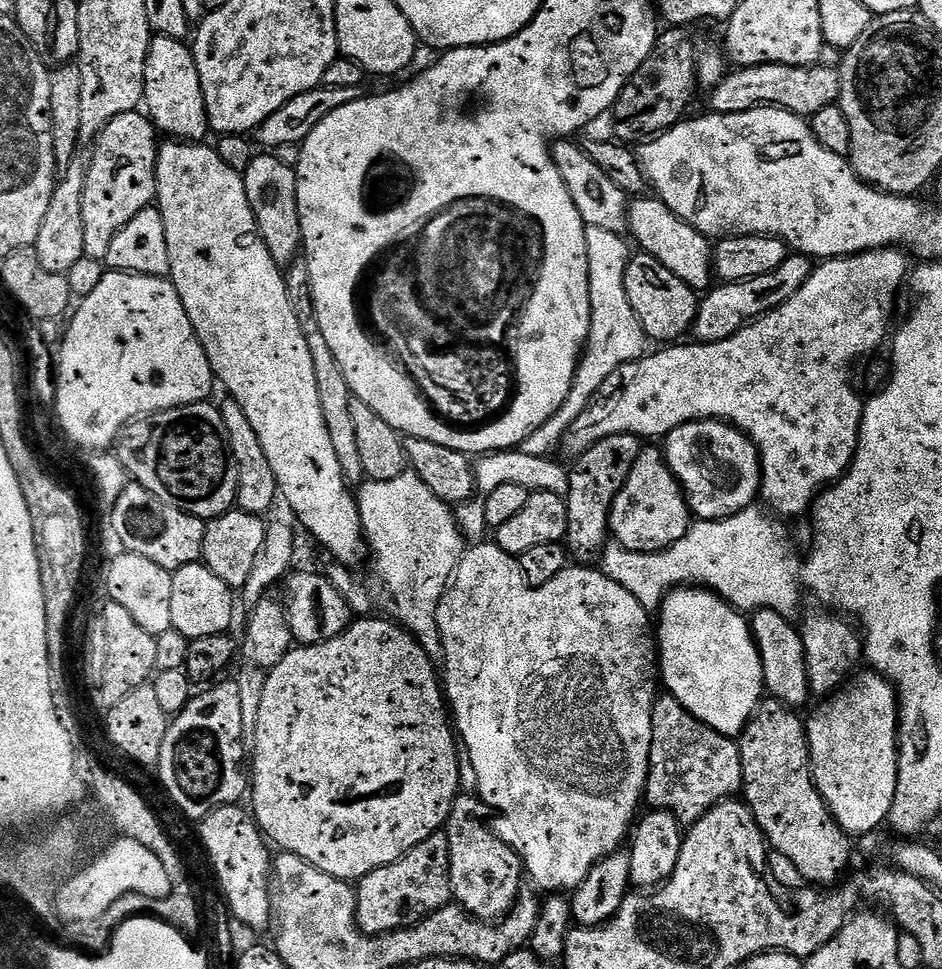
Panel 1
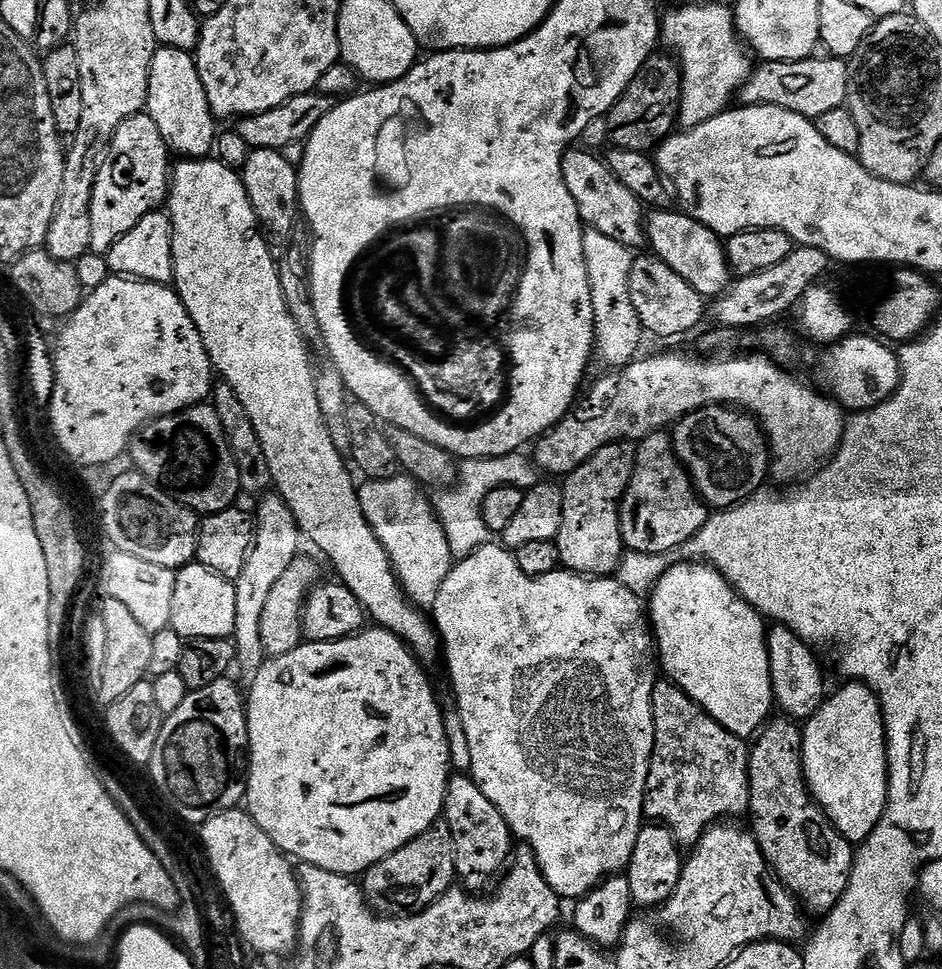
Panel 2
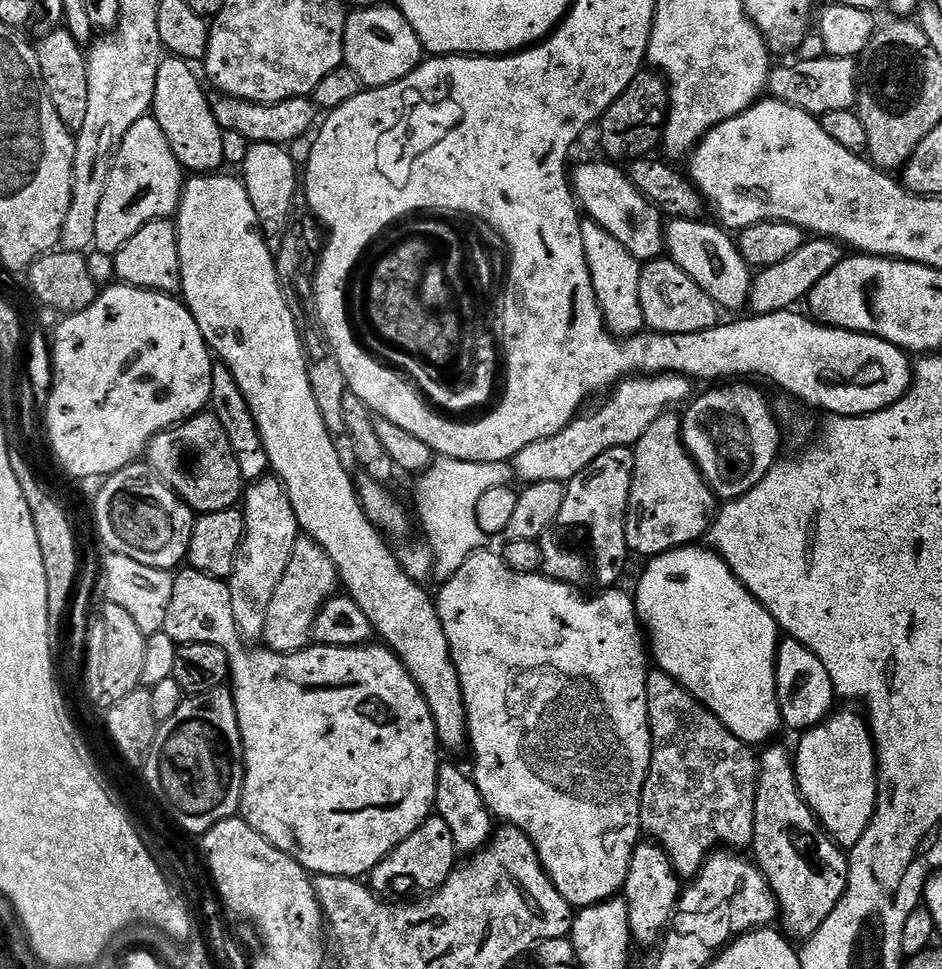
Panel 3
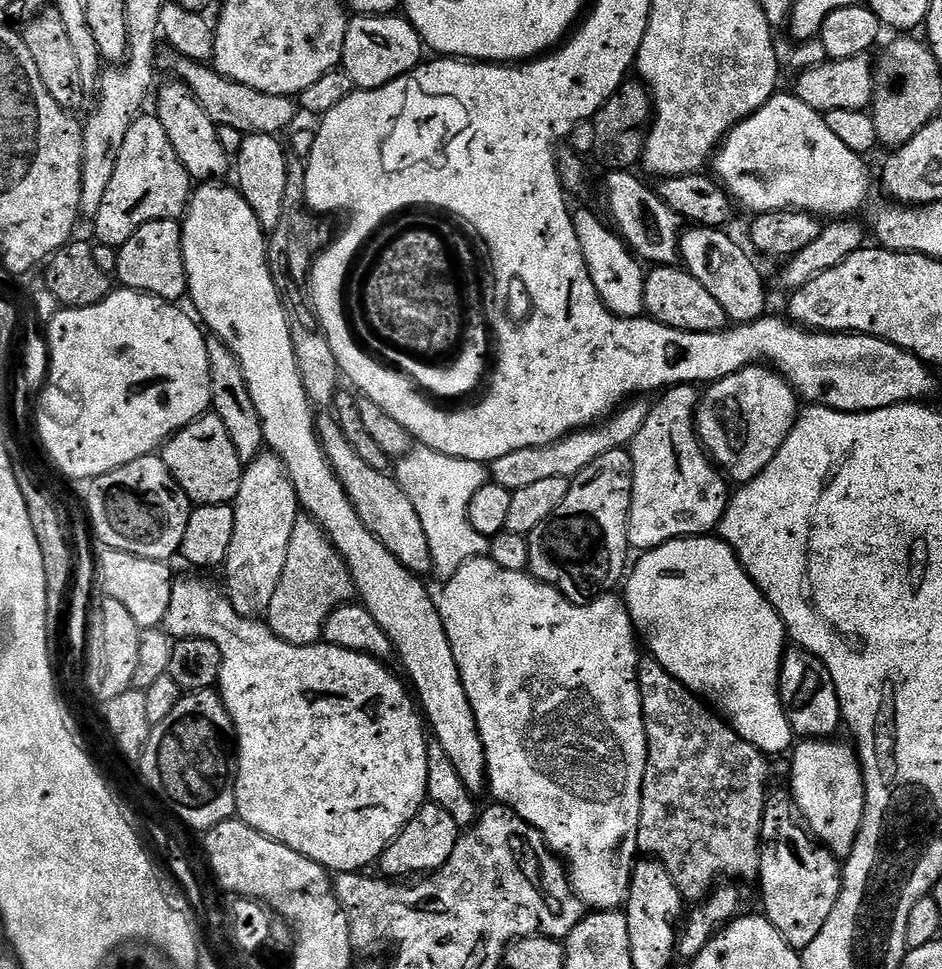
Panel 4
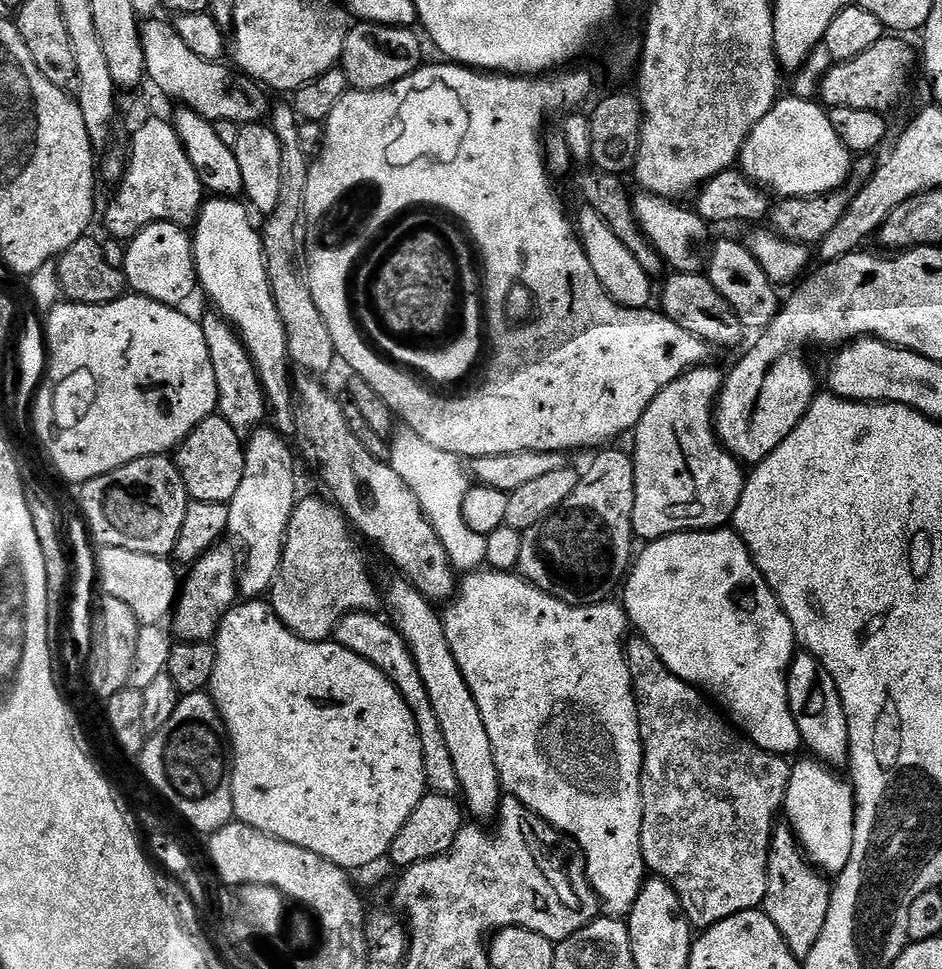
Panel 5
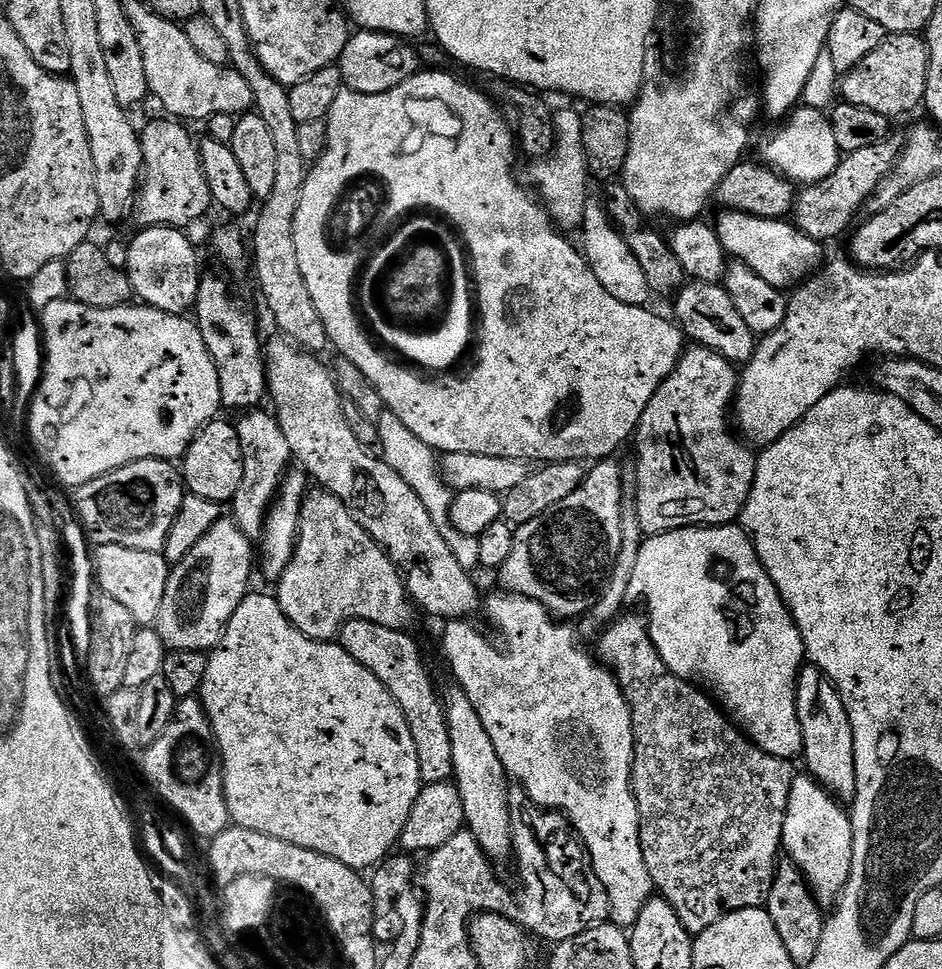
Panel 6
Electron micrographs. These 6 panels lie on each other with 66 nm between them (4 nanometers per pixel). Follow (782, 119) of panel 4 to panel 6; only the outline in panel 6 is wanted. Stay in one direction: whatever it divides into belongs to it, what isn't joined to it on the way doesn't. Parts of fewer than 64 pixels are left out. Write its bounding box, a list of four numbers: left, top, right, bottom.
[763,106,842,186]

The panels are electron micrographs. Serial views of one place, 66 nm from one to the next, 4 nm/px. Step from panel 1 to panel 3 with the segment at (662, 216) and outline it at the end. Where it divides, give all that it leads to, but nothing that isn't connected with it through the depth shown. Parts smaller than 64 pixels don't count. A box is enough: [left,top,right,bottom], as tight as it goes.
[664,219,753,309]

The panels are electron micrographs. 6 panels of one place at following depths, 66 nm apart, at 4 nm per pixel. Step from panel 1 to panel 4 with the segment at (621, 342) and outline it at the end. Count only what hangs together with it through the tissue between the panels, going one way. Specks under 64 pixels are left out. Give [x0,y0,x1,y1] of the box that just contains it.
[572,209,646,316]

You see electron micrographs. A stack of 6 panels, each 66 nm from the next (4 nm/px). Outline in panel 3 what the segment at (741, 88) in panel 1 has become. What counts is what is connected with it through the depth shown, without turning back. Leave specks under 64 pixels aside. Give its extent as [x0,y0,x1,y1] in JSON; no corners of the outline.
[767,56,858,118]

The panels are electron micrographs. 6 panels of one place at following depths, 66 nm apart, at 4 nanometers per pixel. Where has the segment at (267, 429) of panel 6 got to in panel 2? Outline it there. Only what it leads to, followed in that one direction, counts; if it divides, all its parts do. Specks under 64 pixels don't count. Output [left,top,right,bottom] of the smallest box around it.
[230,494,302,682]

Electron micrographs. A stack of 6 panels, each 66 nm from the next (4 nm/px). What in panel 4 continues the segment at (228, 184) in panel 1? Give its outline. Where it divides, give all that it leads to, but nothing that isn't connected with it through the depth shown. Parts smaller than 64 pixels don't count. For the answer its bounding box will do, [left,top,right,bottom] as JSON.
[182,182,488,794]

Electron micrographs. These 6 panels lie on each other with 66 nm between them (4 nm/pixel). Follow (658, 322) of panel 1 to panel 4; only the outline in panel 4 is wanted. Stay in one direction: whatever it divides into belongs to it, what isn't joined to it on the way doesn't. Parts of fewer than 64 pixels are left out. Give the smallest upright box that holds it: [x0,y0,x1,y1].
[644,266,729,332]

